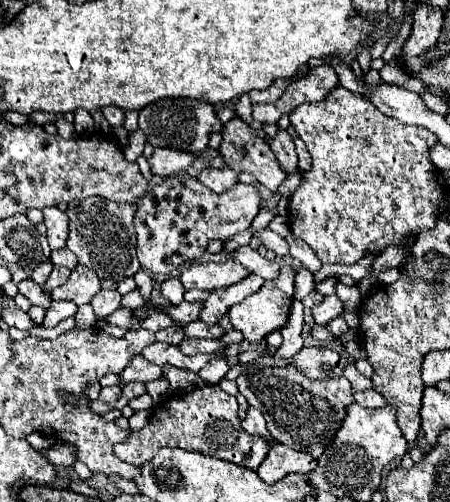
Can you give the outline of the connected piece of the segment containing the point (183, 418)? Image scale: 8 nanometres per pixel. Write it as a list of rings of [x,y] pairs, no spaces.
[[[204,385],[190,393],[176,391],[166,403],[158,405],[148,421],[148,425],[140,431],[130,431],[126,441],[114,443],[112,451],[118,459],[130,465],[144,465],[148,463],[160,447],[180,447],[186,451],[200,451],[212,457],[248,467],[258,469],[268,455],[270,443],[264,435],[250,435],[242,427],[242,419],[238,417],[238,403],[236,397],[222,391],[218,385]]]

